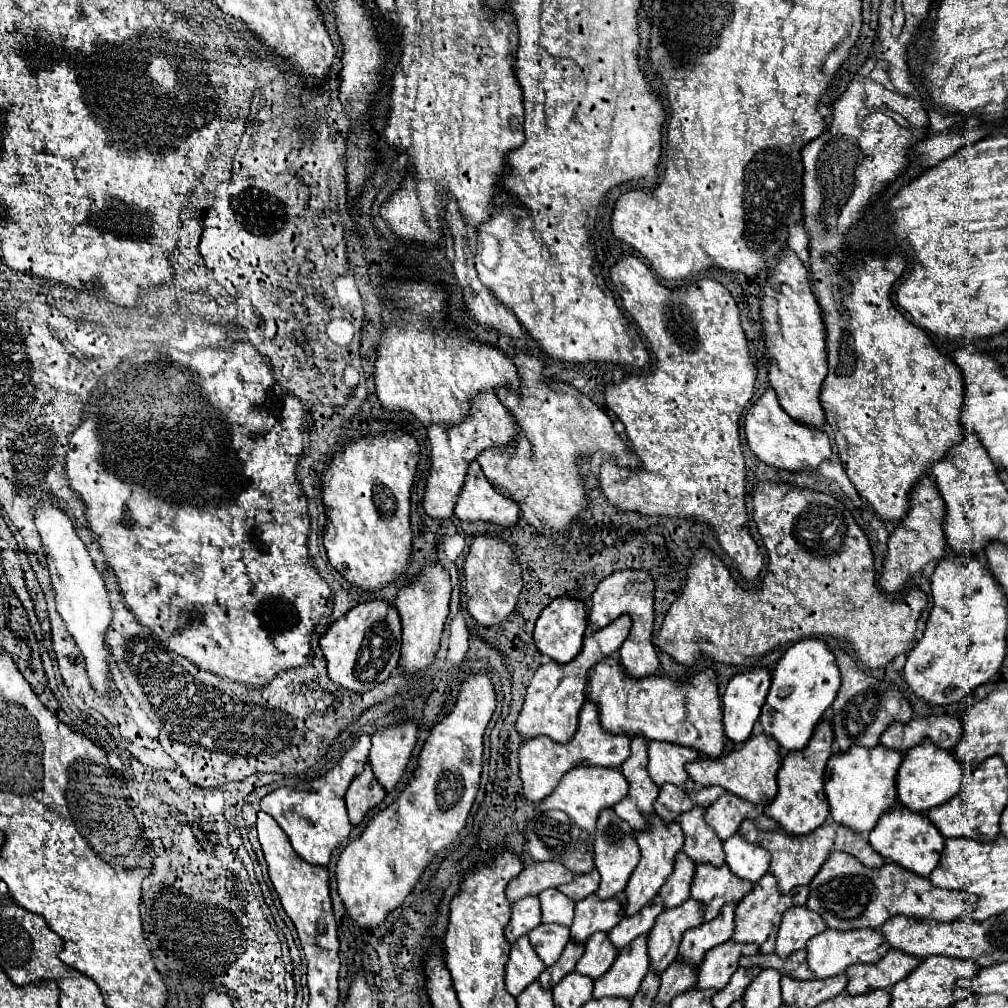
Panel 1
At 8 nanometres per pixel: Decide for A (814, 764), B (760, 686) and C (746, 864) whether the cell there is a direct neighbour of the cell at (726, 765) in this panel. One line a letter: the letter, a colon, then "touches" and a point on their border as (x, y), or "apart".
A: touches (776, 782)
B: touches (745, 740)
C: apart

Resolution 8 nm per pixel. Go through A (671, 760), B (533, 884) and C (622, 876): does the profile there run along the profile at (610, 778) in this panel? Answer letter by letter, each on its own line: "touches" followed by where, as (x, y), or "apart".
A: apart
B: touches (559, 862)
C: touches (595, 831)

